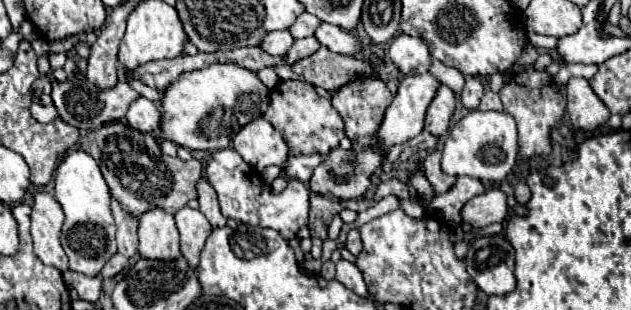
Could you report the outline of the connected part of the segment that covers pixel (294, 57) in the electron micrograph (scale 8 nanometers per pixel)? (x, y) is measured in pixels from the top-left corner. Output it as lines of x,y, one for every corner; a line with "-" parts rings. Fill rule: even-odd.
312,35
312,37
304,37
304,39
296,39
296,43
292,45
292,49
290,49
284,57
286,57
288,63
294,65
296,61
300,61
300,59
310,57
312,53
316,53
320,47
322,47
322,45
320,45
320,41
316,41
314,35

